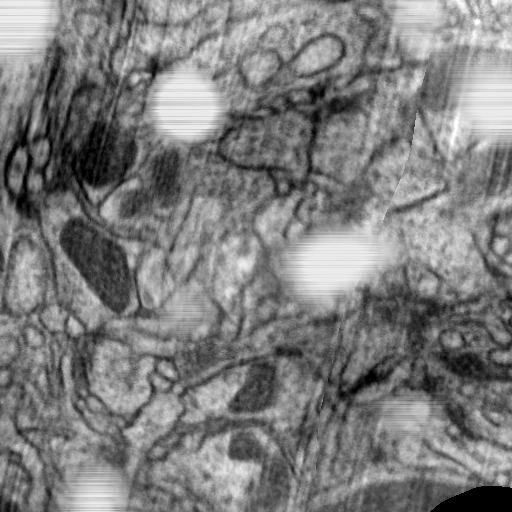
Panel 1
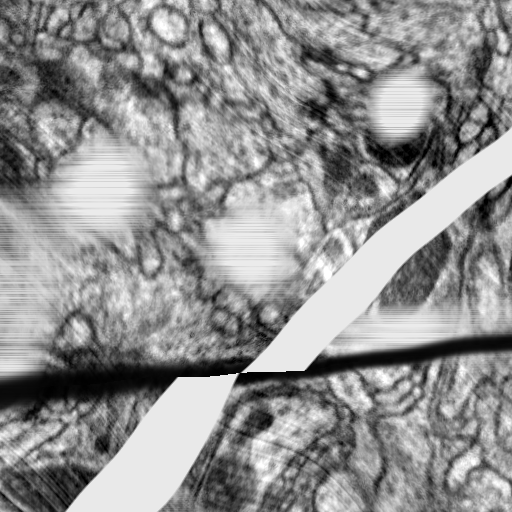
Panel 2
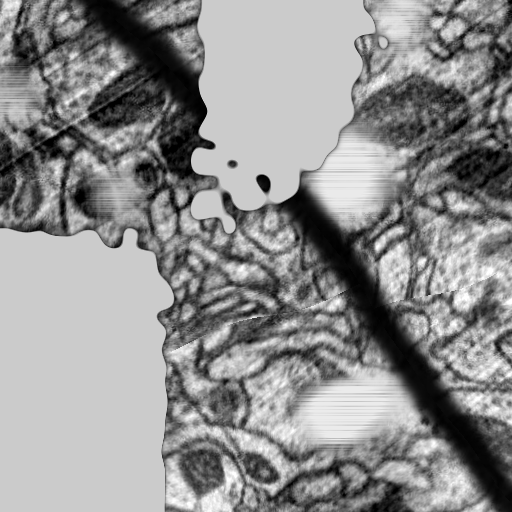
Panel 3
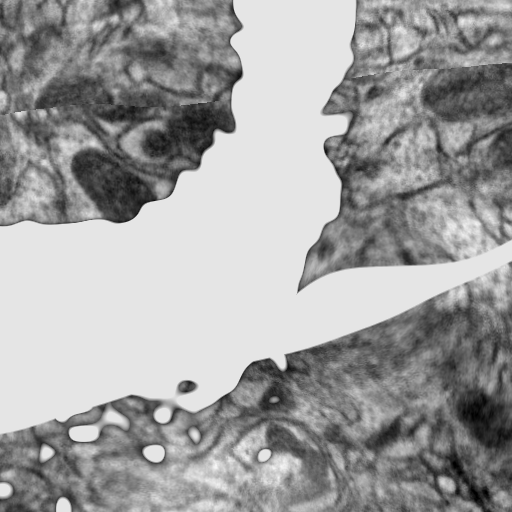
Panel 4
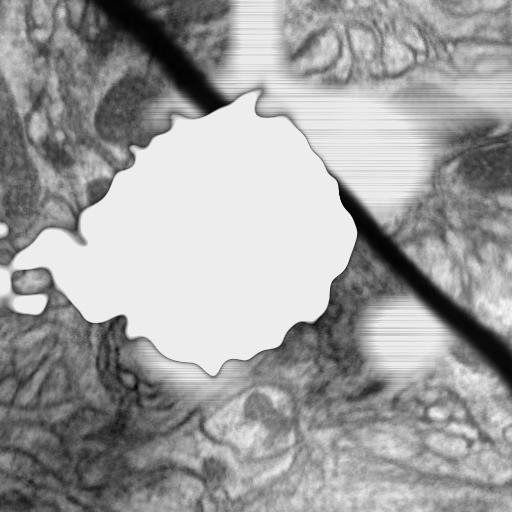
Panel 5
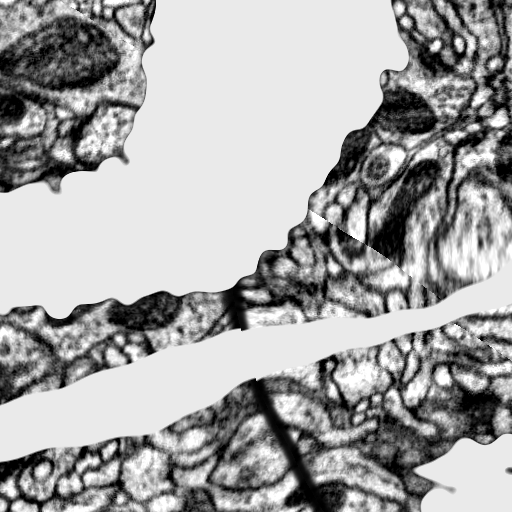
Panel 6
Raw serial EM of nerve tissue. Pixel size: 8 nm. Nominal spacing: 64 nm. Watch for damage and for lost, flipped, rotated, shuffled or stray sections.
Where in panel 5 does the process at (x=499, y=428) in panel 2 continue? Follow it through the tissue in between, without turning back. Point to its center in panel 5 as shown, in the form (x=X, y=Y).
(x=7, y=390)

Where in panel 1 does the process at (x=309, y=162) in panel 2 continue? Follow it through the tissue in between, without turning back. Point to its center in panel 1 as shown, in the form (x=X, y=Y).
(x=176, y=218)

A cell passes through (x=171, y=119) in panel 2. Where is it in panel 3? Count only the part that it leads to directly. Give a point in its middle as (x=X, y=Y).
(x=411, y=105)

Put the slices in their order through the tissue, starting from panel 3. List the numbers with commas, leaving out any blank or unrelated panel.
3, 6, 5, 4, 1, 2

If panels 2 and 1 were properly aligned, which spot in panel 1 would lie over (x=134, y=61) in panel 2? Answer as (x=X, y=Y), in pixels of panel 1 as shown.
(x=358, y=83)

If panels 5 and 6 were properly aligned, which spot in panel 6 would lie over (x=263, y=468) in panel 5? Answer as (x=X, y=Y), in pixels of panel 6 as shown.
(x=249, y=500)

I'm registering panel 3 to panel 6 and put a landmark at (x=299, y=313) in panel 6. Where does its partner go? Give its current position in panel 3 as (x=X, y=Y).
(x=187, y=327)

